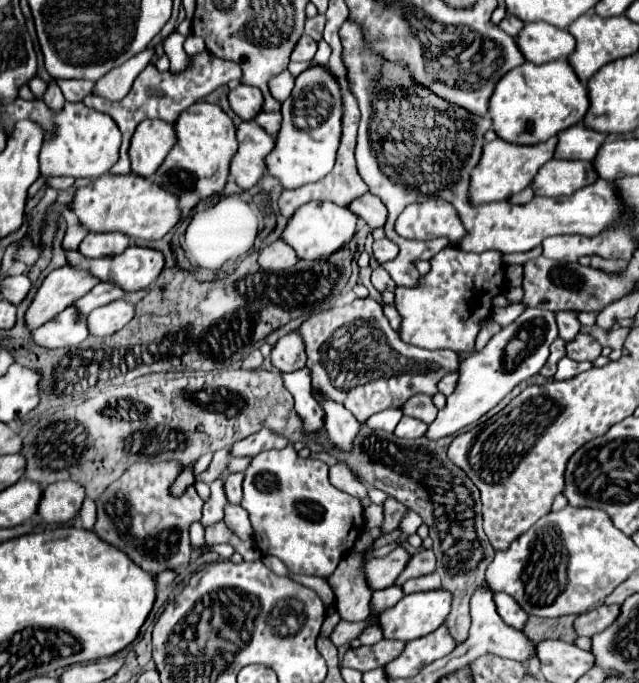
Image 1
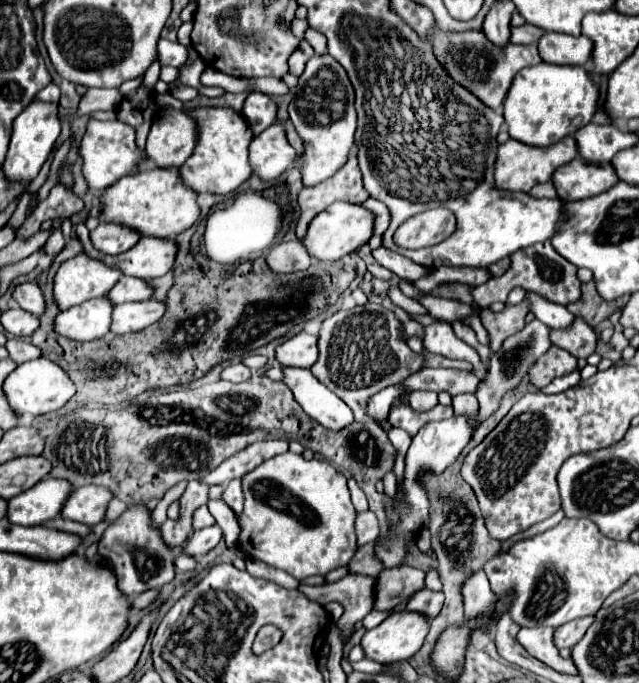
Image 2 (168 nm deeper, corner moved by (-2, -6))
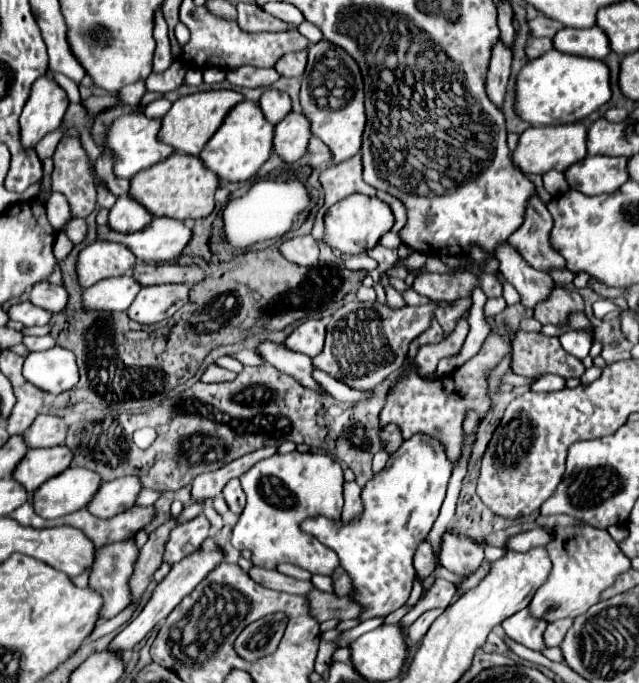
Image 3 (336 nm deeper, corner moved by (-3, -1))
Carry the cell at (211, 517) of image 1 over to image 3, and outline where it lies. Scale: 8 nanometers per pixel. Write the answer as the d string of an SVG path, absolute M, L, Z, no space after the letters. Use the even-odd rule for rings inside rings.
M198 514L190 522L178 524L168 536L166 550L164 550L164 562L172 566L180 562L184 556L192 554L196 546L202 546L202 542L208 538L208 532L210 532L210 522L204 514Z

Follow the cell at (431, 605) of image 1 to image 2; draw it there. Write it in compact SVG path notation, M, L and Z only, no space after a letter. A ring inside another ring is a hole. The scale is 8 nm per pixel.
M407 609L391 613L381 625L367 631L361 647L365 649L367 659L373 659L381 665L403 661L413 657L429 633L431 619L423 619L419 613Z

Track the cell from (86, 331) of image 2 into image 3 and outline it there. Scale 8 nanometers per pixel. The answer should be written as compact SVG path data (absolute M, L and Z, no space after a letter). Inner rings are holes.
M120 276L108 280L104 278L84 290L84 304L88 308L108 310L108 312L126 310L140 292L140 288L142 286L132 276Z

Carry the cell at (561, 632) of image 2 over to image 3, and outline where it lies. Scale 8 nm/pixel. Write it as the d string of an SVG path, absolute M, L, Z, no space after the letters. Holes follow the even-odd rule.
M564 618L564 620L556 620L556 622L550 622L546 632L544 632L544 644L550 648L550 646L560 646L560 642L564 640L568 628L572 626L572 618Z

